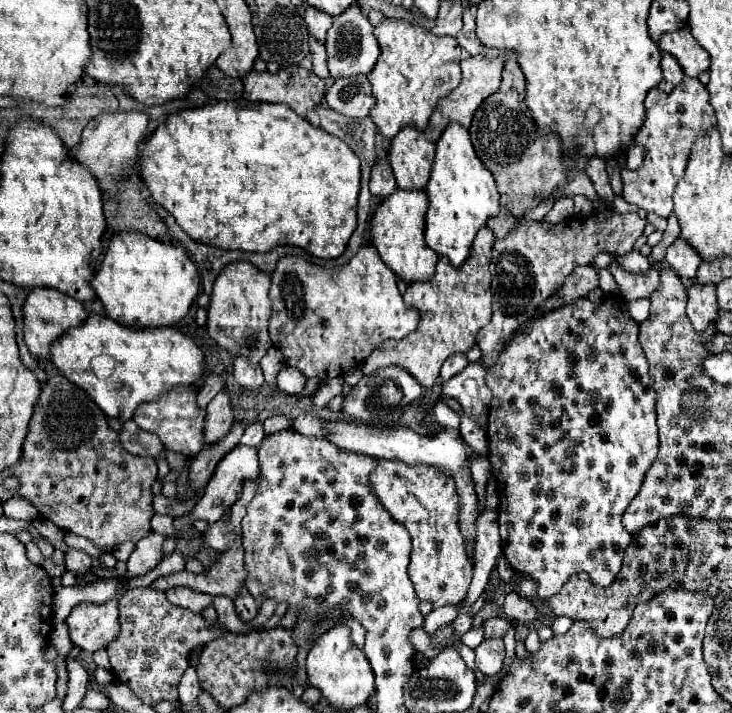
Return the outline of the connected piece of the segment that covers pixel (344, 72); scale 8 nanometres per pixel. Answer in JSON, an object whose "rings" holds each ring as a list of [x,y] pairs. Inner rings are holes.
{"rings":[[[352,5],[342,15],[334,17],[334,25],[330,27],[328,41],[326,41],[328,69],[330,69],[334,79],[352,77],[352,75],[368,75],[374,69],[374,65],[376,65],[376,61],[380,57],[380,47],[378,47],[378,41],[376,41],[372,29],[374,27],[362,15],[358,5]]]}

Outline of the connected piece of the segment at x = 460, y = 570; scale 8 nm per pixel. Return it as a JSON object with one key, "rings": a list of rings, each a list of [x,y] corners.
{"rings":[[[378,459],[370,487],[392,517],[402,523],[412,537],[410,579],[420,601],[430,601],[434,609],[460,605],[472,581],[472,561],[466,557],[464,537],[458,529],[460,497],[454,481],[432,465],[406,465],[402,461]]]}

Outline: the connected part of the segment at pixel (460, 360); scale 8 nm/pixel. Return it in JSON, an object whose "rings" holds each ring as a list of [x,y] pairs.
{"rings":[[[462,353],[448,357],[446,363],[442,365],[442,371],[440,371],[440,379],[442,379],[442,383],[446,383],[450,377],[458,375],[466,365],[468,365],[468,361],[466,361],[466,357],[464,357]]]}

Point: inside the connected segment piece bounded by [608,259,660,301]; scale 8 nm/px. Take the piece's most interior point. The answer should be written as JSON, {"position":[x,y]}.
{"position":[632,286]}

